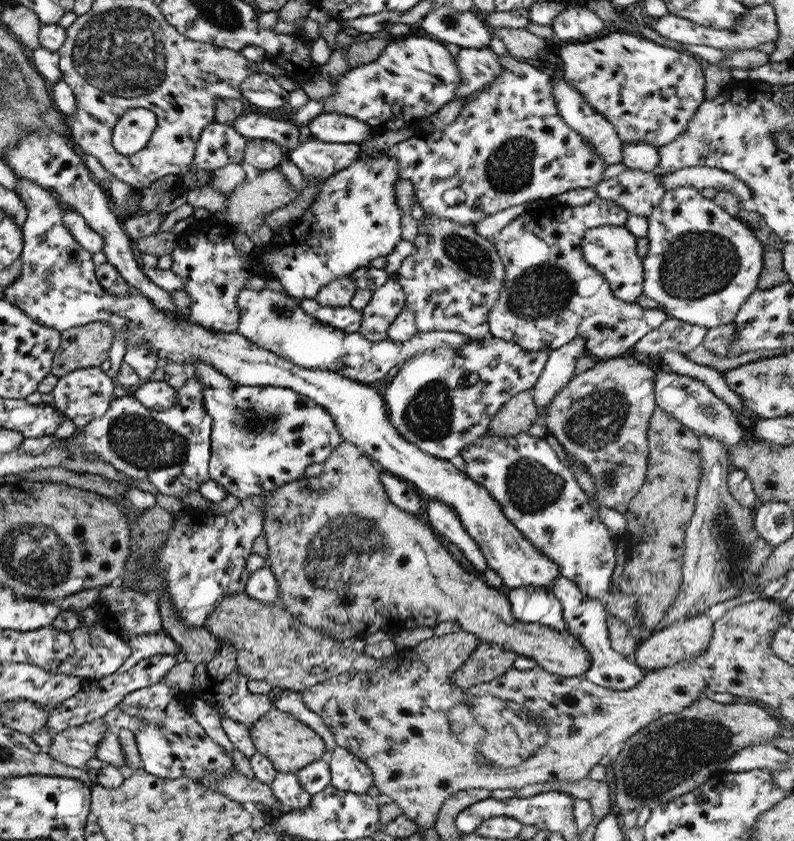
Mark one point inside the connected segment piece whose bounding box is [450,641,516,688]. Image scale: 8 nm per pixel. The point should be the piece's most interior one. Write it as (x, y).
(487, 661)

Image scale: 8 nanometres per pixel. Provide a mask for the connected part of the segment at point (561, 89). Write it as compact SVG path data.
M553 75L550 76L550 79L552 80L552 95L564 123L573 132L576 132L583 142L592 146L592 151L602 160L604 166L621 163L622 142L619 140L614 126L605 120L602 114L595 112L562 76L556 78Z

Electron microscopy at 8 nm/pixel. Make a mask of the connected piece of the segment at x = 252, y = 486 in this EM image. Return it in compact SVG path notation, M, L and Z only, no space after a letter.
M201 362L187 370L202 384L202 407L211 417L209 479L238 500L300 479L309 464L324 463L344 441L321 405L289 388L235 384Z

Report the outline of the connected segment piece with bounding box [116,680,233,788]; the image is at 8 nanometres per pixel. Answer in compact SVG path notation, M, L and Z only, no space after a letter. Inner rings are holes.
M163 680L125 693L116 706L123 713L139 718L147 729L135 734L136 746L141 751L140 768L159 779L189 778L209 787L233 770L232 759L224 753L221 745L215 744L197 720L193 719L190 707L181 707L181 698L187 695L171 690Z

